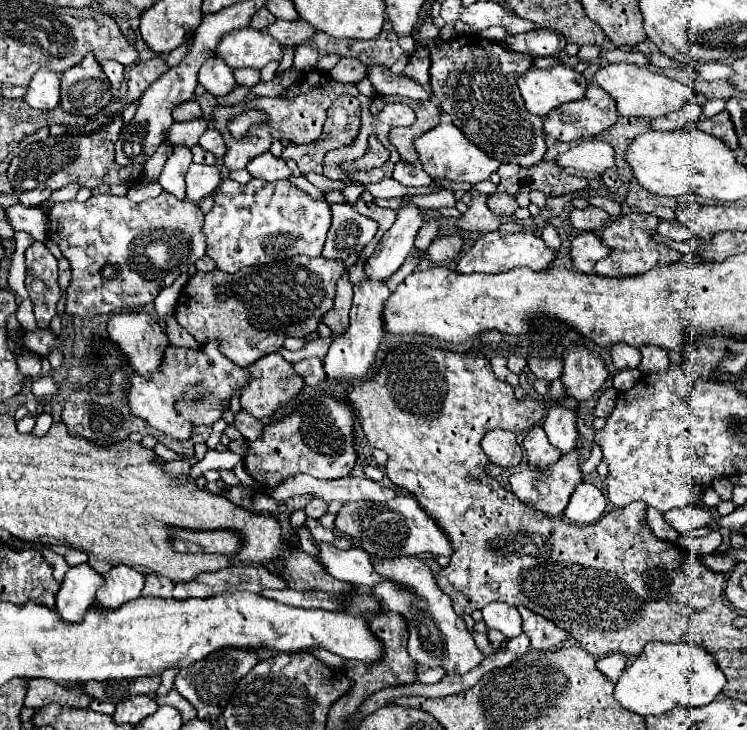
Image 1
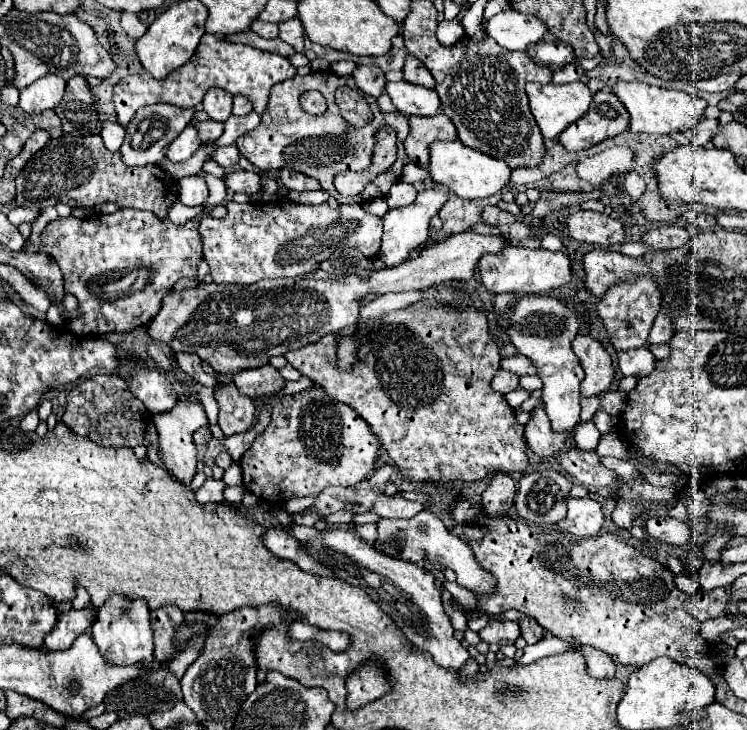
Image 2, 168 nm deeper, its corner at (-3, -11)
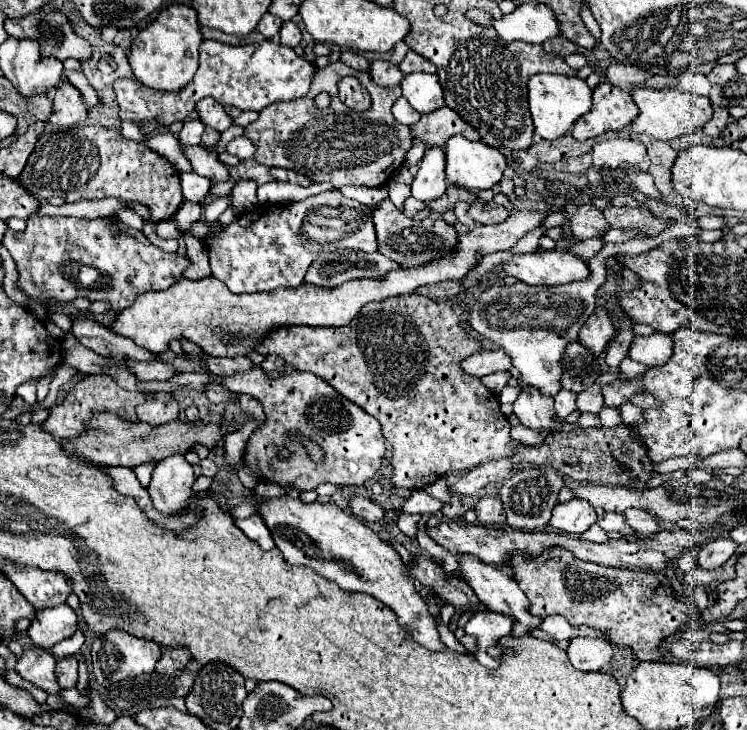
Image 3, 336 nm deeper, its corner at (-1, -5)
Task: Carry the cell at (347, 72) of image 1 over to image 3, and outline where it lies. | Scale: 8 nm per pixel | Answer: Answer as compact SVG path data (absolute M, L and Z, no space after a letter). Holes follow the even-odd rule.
M371 61L369 65L369 75L373 77L373 81L377 81L377 85L381 87L393 87L399 85L399 81L403 79L399 67L395 67L389 61Z

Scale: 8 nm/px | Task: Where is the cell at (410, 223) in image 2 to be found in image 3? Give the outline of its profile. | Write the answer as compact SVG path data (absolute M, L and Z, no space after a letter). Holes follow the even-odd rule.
M427 149L419 163L419 173L411 183L411 195L419 201L433 201L443 197L447 191L445 179L445 153L443 149Z

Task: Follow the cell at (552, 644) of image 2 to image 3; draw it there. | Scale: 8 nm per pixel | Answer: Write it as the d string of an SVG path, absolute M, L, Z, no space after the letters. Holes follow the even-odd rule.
M547 617L547 619L541 621L539 629L545 631L547 635L551 635L555 641L581 637L581 635L587 635L587 631L591 631L589 627L577 627L577 625L571 627L563 617Z

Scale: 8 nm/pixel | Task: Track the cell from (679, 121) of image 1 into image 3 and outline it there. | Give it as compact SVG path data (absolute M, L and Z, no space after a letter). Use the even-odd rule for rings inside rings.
M715 109L711 121L709 121L707 125L703 125L703 133L709 135L709 137L719 137L721 131L725 129L725 125L729 123L729 119L731 119L731 117L729 117L727 109Z

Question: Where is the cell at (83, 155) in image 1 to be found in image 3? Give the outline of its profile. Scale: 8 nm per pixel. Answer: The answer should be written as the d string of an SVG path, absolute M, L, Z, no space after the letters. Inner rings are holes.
M99 125L75 127L75 137L39 137L19 181L41 201L53 197L63 197L67 203L105 197L117 197L125 203L137 201L149 209L149 219L143 225L145 237L163 251L175 251L179 247L175 239L155 235L155 225L173 217L183 203L177 169L149 147L119 137L117 129Z

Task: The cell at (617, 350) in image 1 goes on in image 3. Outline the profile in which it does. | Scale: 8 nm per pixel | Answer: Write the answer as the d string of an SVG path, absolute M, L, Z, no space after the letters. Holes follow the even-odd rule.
M655 333L649 337L635 337L629 347L629 357L645 367L661 367L671 357L671 337Z

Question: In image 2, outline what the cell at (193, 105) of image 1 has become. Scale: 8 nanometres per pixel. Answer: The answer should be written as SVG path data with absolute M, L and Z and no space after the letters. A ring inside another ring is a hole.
M207 119L207 121L201 121L201 123L195 123L197 131L199 131L199 137L203 143L213 143L221 137L223 133L223 123L215 123L213 119Z

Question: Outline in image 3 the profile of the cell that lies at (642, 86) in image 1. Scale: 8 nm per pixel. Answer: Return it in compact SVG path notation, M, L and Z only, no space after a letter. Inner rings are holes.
M635 87L631 89L631 97L639 107L639 115L631 123L633 133L643 133L653 139L673 139L687 135L699 127L703 127L711 115L711 101L701 95L693 95L679 89L651 89L651 87Z

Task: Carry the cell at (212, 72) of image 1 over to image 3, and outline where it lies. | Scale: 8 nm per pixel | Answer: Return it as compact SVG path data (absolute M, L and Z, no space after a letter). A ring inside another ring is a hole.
M211 97L201 99L197 103L197 111L199 111L199 119L205 125L217 129L217 131L225 131L227 127L231 127L231 117L225 113L223 105L217 103L217 101L213 101Z

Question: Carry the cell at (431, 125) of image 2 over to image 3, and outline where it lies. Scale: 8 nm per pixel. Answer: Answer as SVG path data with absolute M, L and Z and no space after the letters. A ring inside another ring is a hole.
M449 107L421 115L421 119L411 125L411 133L413 139L423 141L427 147L441 147L451 135L463 135L469 141L479 139L479 133Z

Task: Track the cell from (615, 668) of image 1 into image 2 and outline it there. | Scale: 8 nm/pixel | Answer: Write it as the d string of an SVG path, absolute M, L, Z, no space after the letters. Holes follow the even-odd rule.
M581 647L579 651L585 657L585 667L591 677L599 677L599 679L613 679L615 677L615 663L611 657L607 657L605 653L601 653L593 647Z

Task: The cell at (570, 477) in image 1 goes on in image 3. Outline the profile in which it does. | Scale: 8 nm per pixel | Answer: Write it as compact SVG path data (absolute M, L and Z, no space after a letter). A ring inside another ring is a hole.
M531 467L531 469L521 469L519 473L515 473L499 489L499 499L503 501L503 507L505 507L507 525L521 531L543 529L551 519L551 511L557 505L557 495L561 487L563 487L563 477L553 469Z

